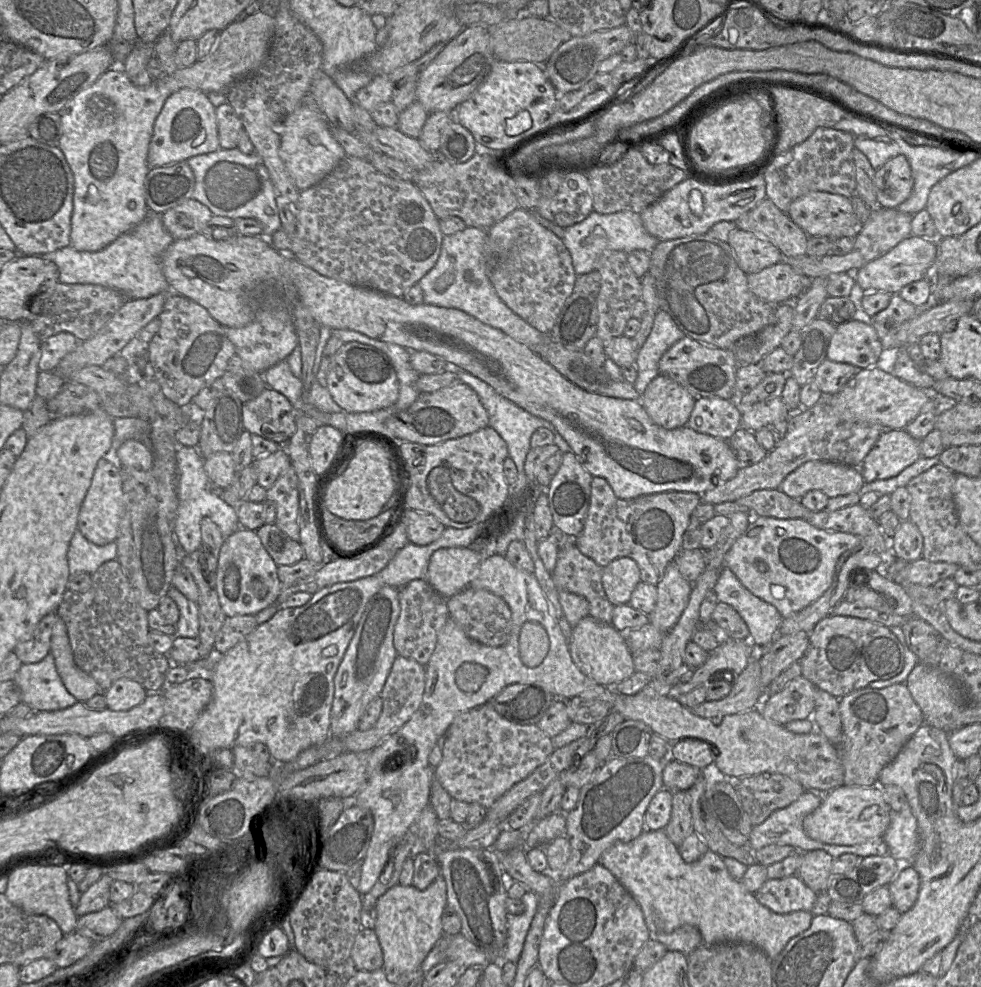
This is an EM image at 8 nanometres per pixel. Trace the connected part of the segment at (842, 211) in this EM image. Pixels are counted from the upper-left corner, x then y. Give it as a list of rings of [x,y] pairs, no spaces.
[[[812,191],[795,199],[787,215],[809,237],[855,237],[861,230],[850,199],[839,194]]]

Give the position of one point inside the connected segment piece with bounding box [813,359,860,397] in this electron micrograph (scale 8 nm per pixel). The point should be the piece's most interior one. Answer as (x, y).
(830, 377)

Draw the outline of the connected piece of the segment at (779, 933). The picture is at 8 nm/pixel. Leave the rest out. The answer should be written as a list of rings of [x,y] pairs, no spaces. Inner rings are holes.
[[[645,829],[638,837],[627,843],[616,843],[599,858],[629,894],[639,904],[651,934],[671,933],[683,925],[696,927],[706,944],[747,943],[761,949],[770,960],[776,958],[794,937],[806,931],[812,922],[809,911],[799,910],[787,914],[777,914],[756,899],[755,895],[744,888],[739,880],[729,873],[723,858],[710,849],[697,861],[686,863],[678,847],[664,830]]]

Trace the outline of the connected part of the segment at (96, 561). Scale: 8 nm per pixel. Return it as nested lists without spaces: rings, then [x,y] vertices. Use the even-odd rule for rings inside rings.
[[[77,528],[67,553],[69,577],[72,578],[81,573],[91,575],[103,563],[116,560],[117,556],[116,541],[97,546],[89,542]]]

